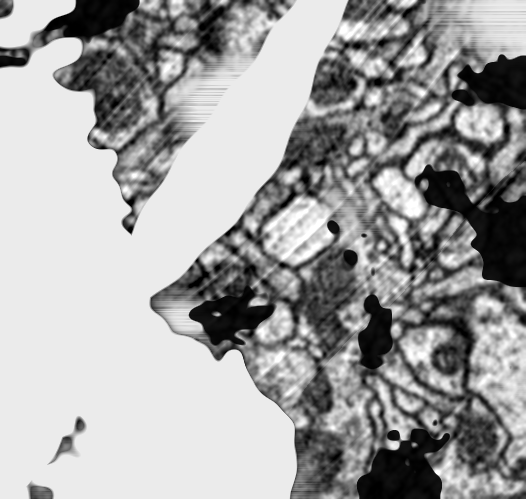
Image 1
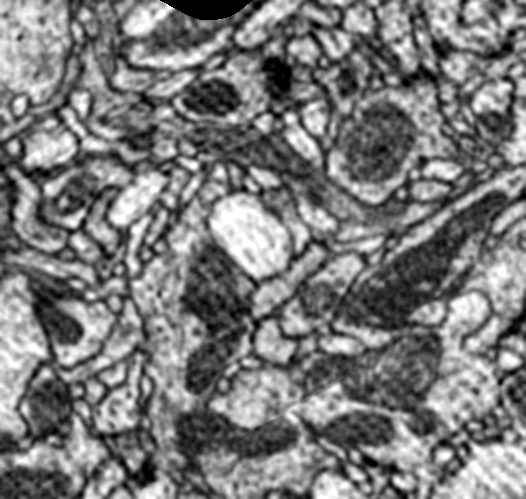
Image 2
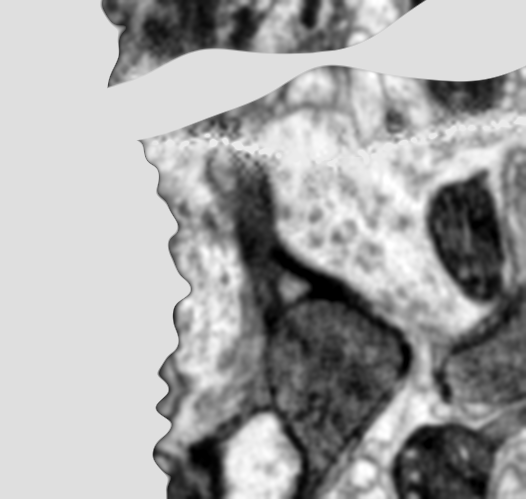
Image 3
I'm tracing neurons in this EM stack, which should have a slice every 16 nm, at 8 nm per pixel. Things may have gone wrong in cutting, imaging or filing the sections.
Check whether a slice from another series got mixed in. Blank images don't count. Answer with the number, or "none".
3

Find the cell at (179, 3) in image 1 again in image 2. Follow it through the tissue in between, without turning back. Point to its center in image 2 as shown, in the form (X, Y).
(299, 50)

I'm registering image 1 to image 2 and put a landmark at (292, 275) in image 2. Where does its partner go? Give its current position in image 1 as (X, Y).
(259, 258)

